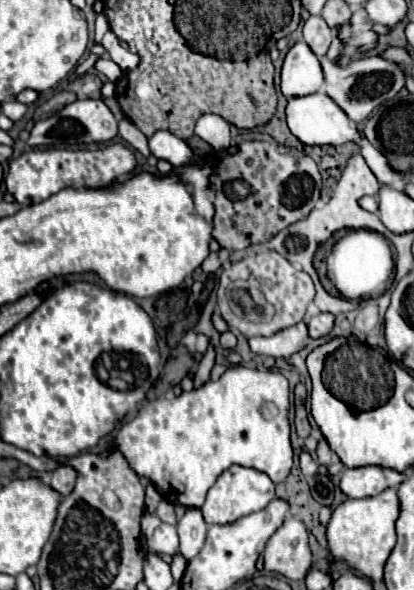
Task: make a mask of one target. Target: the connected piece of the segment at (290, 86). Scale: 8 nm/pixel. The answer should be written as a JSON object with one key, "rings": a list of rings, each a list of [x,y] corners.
{"rings":[[[299,40],[291,46],[285,56],[281,70],[281,90],[287,98],[307,96],[323,86],[323,72],[317,56],[311,52],[309,44]]]}

